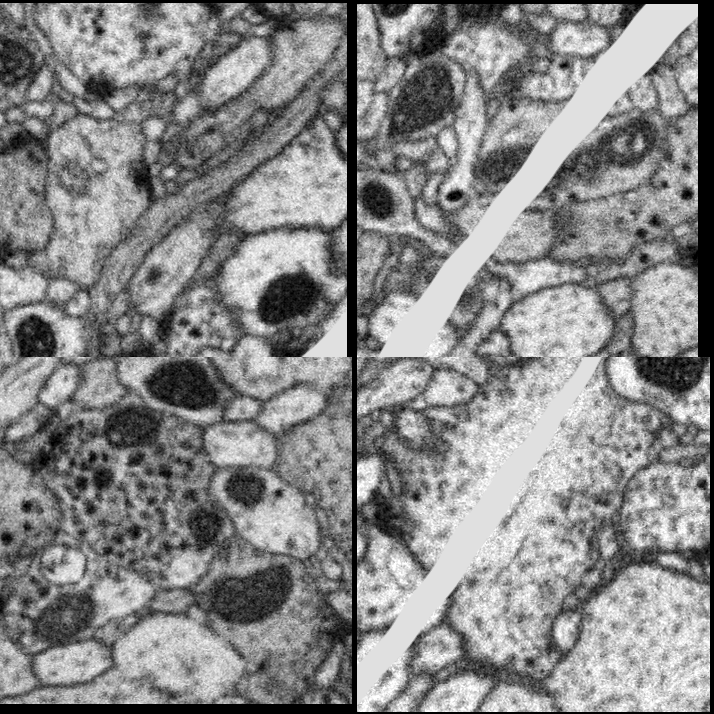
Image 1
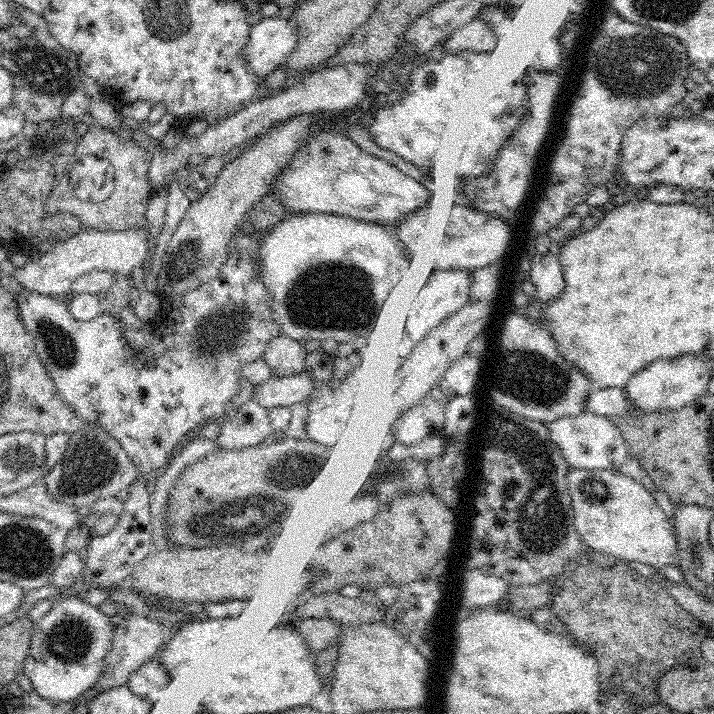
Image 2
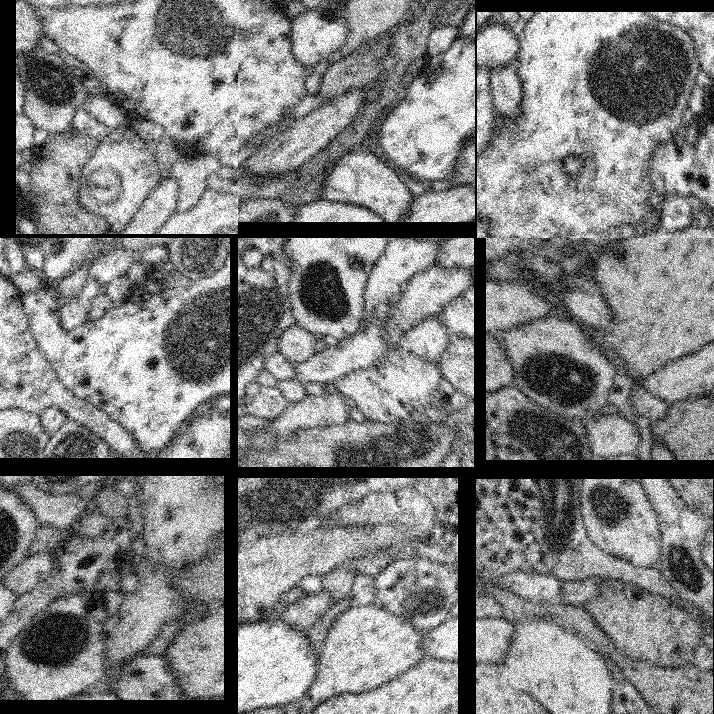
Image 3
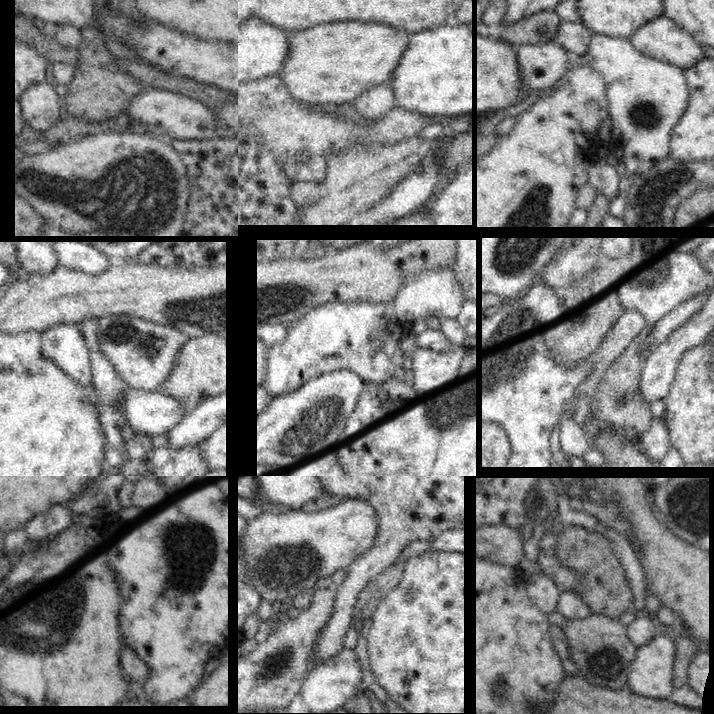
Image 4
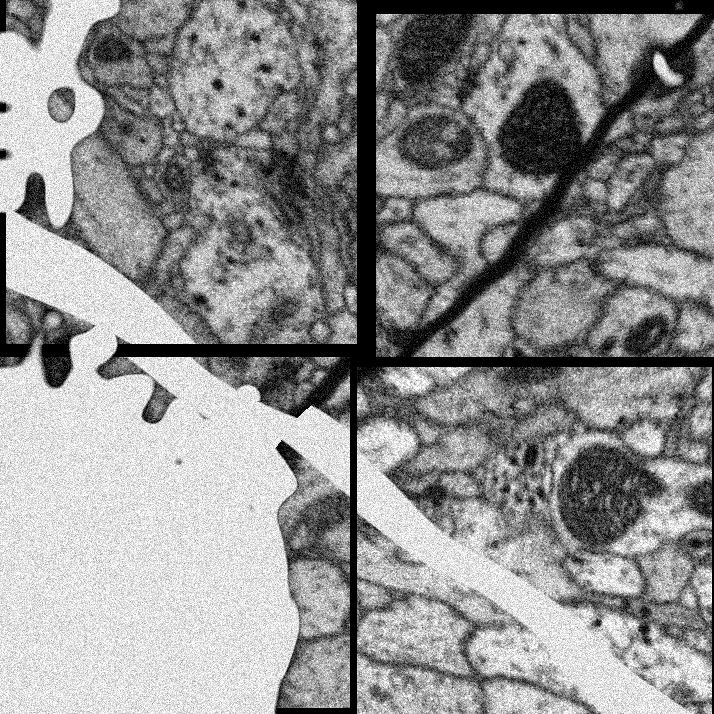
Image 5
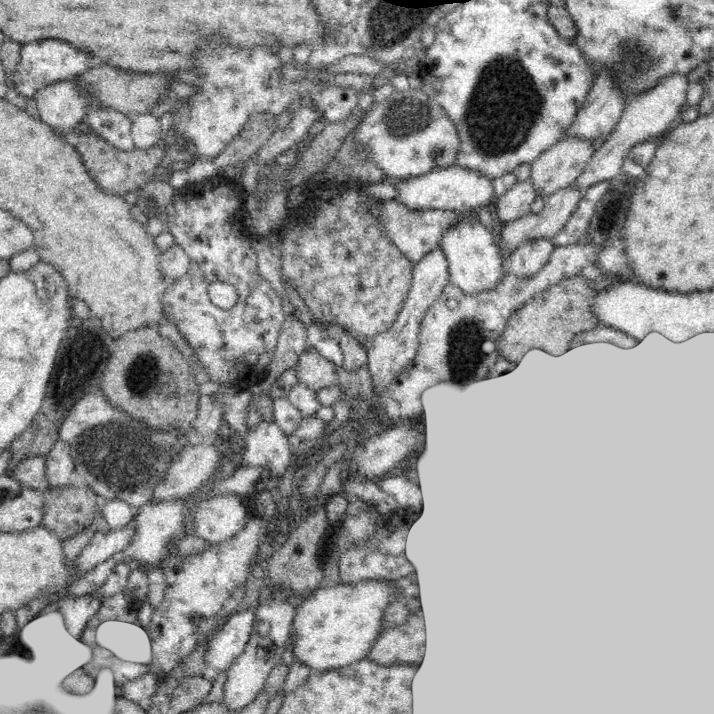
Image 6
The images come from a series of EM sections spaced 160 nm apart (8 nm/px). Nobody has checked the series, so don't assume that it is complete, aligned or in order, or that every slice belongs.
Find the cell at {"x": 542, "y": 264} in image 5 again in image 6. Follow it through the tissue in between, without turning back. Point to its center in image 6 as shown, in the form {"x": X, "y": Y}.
{"x": 526, "y": 261}

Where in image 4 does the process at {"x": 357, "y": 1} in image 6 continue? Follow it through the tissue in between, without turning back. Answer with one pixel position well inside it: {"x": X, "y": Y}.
{"x": 326, "y": 685}

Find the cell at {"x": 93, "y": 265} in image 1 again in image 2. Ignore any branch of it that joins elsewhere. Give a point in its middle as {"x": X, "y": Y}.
{"x": 127, "y": 207}

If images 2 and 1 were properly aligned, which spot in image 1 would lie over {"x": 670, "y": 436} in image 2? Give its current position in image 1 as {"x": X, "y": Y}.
{"x": 328, "y": 437}

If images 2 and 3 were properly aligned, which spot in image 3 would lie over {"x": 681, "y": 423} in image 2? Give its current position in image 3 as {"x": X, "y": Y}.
{"x": 685, "y": 419}

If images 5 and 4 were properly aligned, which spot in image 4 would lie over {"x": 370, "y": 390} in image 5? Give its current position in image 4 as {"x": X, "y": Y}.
{"x": 383, "y": 301}

